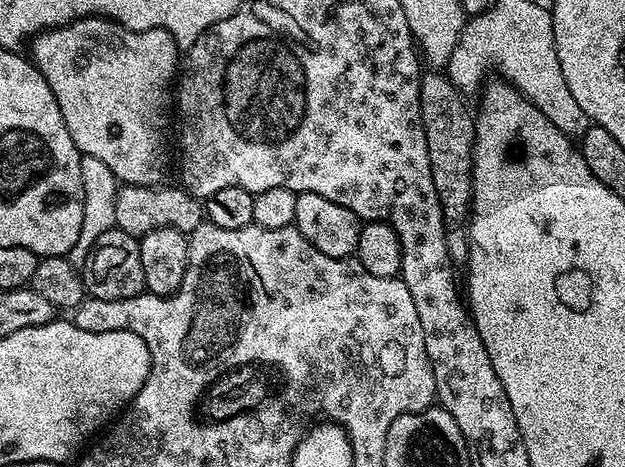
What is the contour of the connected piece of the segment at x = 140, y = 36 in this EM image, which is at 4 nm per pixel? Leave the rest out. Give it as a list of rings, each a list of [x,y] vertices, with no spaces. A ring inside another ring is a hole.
[[[79,17],[77,21],[71,21],[68,25],[59,25],[57,29],[45,29],[43,33],[35,34],[31,38],[31,45],[30,60],[36,70],[44,76],[46,83],[50,83],[50,91],[54,91],[54,99],[58,99],[58,111],[62,111],[62,119],[66,119],[66,131],[70,131],[70,139],[74,139],[76,148],[81,154],[94,159],[102,159],[102,163],[106,163],[106,167],[110,167],[110,171],[116,176],[117,182],[125,185],[161,184],[165,180],[164,128],[168,125],[168,109],[170,113],[170,106],[174,101],[174,82],[177,80],[178,66],[182,61],[182,50],[170,35],[170,31],[165,29],[134,31],[106,17]]]

